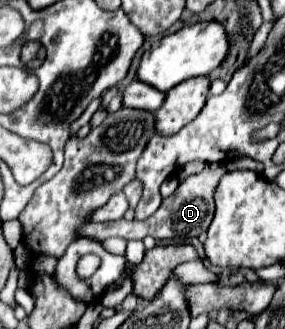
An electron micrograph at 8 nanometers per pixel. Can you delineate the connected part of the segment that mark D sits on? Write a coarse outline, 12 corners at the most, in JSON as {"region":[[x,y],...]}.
{"region":[[205,165],[145,221],[87,223],[77,237],[189,239],[209,229],[227,173]]}

